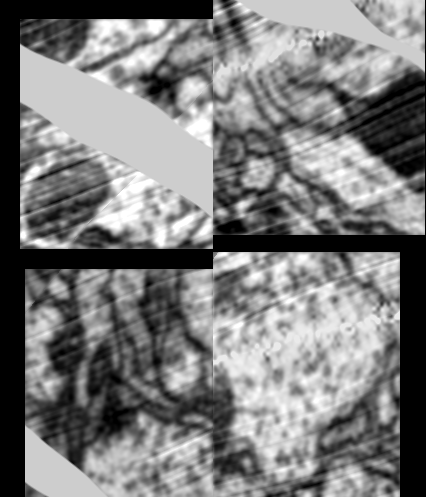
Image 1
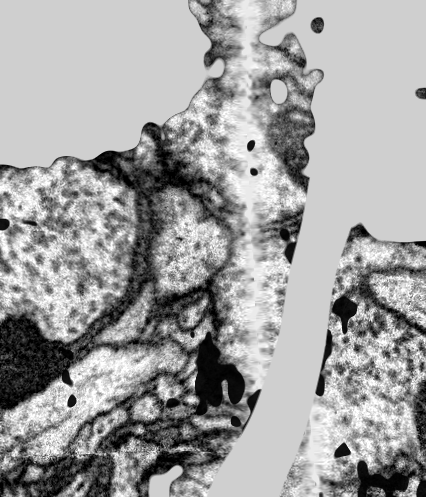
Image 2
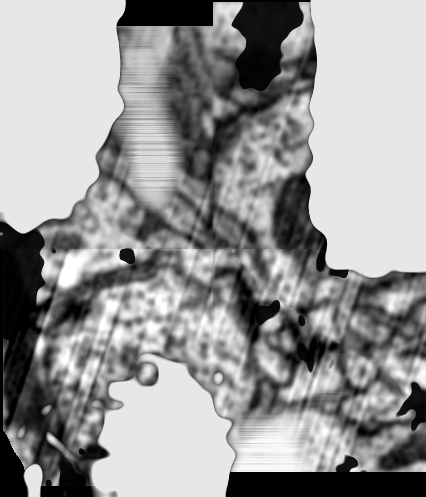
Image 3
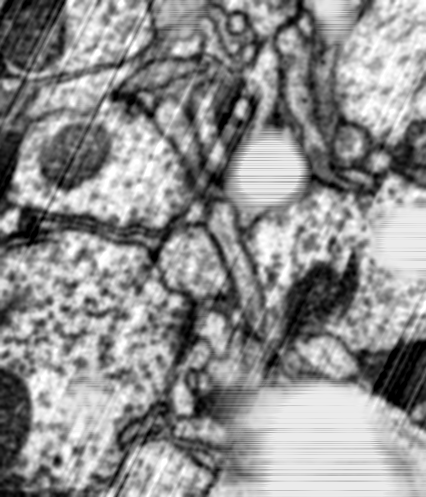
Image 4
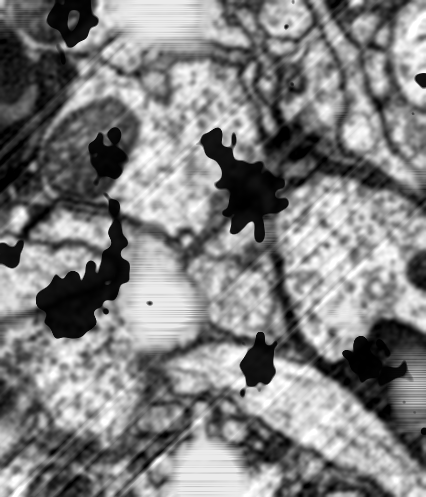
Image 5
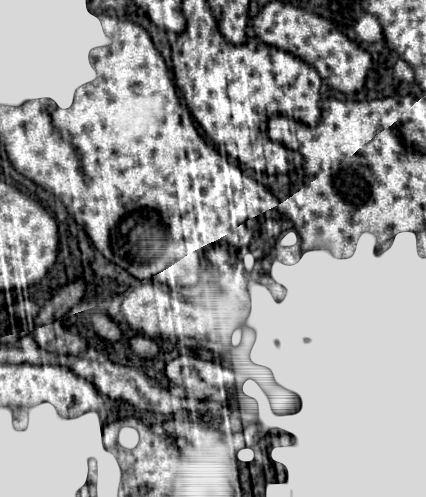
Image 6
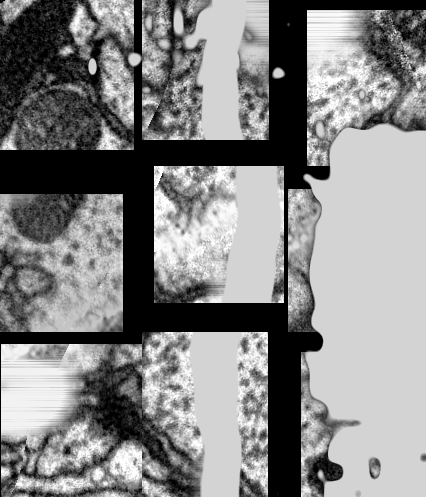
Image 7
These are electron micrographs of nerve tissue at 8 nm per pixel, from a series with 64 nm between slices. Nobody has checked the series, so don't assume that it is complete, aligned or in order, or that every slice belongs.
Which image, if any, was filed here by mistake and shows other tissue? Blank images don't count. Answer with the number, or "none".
6

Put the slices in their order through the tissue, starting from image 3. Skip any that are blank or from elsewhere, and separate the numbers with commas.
3, 4, 1, 2, 7, 5

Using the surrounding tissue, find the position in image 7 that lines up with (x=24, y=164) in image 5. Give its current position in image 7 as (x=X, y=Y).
(x=36, y=78)

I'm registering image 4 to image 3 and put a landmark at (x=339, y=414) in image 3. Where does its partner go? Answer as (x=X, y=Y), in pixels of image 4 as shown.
(x=210, y=469)

